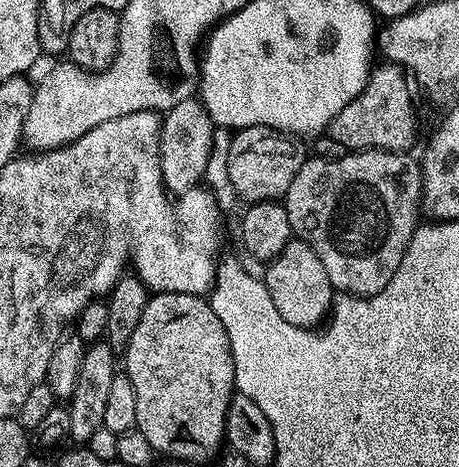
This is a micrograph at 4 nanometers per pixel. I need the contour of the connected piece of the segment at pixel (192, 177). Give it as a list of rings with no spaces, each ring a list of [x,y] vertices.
[[[198,98],[183,99],[169,109],[161,119],[159,128],[159,161],[163,186],[176,196],[184,195],[206,176],[211,146],[217,128]]]

